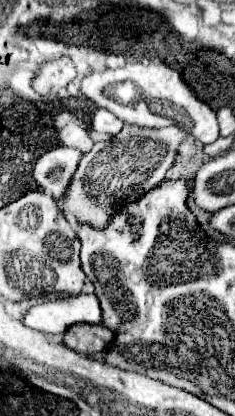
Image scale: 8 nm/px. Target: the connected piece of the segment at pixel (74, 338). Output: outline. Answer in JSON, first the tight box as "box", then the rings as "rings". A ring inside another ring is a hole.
{"box":[65,324,113,354],"rings":[[[75,324],[65,332],[65,346],[83,354],[103,354],[113,344],[113,330],[99,324]]]}

